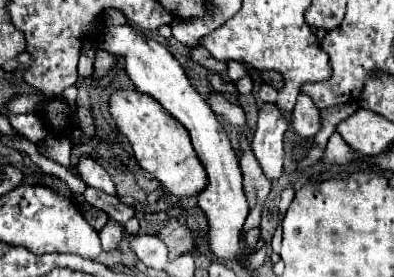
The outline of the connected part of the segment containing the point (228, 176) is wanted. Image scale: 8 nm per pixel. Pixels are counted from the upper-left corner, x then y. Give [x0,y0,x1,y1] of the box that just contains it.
[99,23,249,259]

